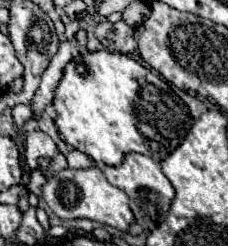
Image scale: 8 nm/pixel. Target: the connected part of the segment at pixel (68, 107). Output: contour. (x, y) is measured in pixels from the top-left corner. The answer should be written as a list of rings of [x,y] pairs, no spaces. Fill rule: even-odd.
[[[107,50],[87,52],[81,56],[81,64],[67,64],[65,74],[57,86],[53,106],[59,114],[55,124],[65,142],[75,150],[91,156],[95,162],[103,162],[109,166],[119,166],[125,154],[131,152],[139,152],[153,158],[155,162],[161,162],[183,142],[191,126],[187,104],[171,90],[171,86],[159,74],[153,74],[125,54]]]

